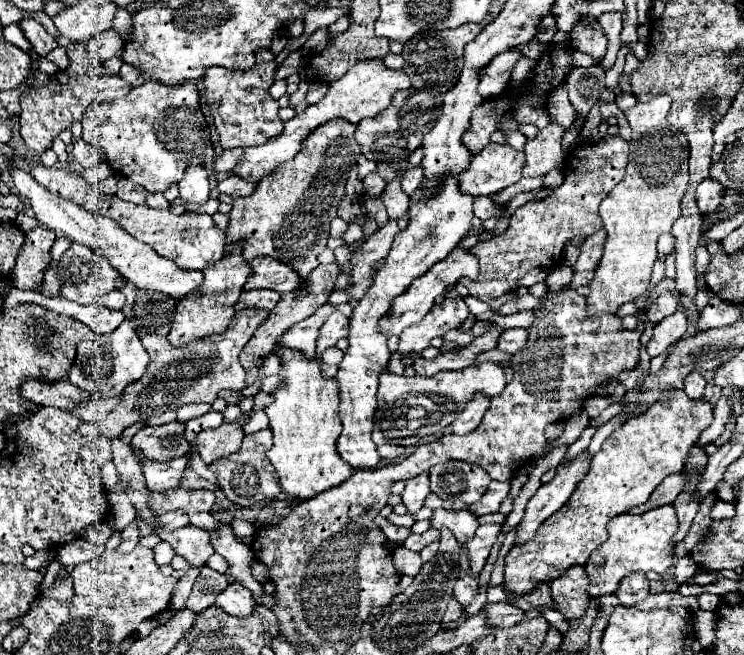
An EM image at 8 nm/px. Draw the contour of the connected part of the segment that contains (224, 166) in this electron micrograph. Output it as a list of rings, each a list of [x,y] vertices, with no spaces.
[[[224,150],[224,152],[218,156],[218,160],[214,162],[214,170],[216,170],[216,172],[230,172],[230,170],[236,166],[236,162],[240,162],[240,158],[242,158],[242,152]]]

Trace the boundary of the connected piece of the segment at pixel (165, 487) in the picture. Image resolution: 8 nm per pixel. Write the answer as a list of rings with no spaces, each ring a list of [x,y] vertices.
[[[134,450],[134,456],[142,464],[146,486],[152,492],[168,494],[168,492],[180,488],[180,480],[184,478],[184,470],[188,468],[188,462],[190,462],[192,452],[188,452],[186,456],[176,458],[172,462],[144,462],[144,456],[138,450]]]

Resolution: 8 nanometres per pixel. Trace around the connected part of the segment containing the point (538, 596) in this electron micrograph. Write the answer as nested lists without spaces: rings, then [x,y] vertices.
[[[542,584],[542,586],[538,586],[534,592],[524,594],[524,596],[518,596],[518,598],[514,598],[512,602],[514,602],[518,608],[522,608],[524,612],[526,612],[526,610],[532,610],[532,608],[544,608],[544,606],[556,610],[556,602],[554,602],[554,598],[552,598],[552,592],[550,592],[550,586],[548,586],[548,584]]]

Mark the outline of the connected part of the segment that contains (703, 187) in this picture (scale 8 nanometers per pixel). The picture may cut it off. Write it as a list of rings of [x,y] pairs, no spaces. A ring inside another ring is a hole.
[[[706,178],[704,182],[698,184],[696,188],[696,202],[698,202],[698,208],[700,212],[710,212],[710,210],[716,210],[724,198],[724,186],[712,178]]]

